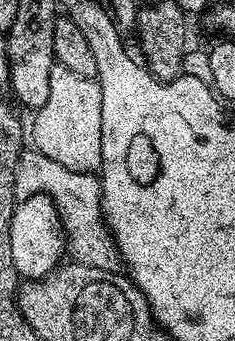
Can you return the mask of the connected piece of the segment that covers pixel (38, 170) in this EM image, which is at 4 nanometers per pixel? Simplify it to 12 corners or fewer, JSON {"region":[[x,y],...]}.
{"region":[[25,150],[17,197],[48,196],[78,264],[120,272],[95,172]]}

